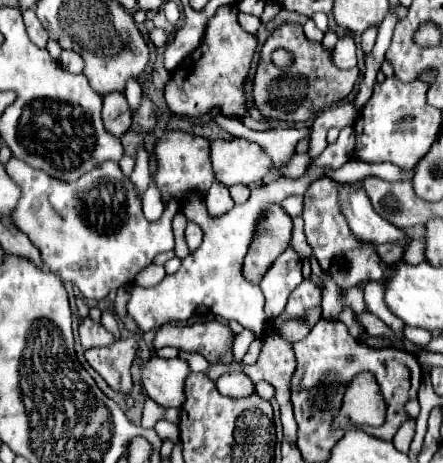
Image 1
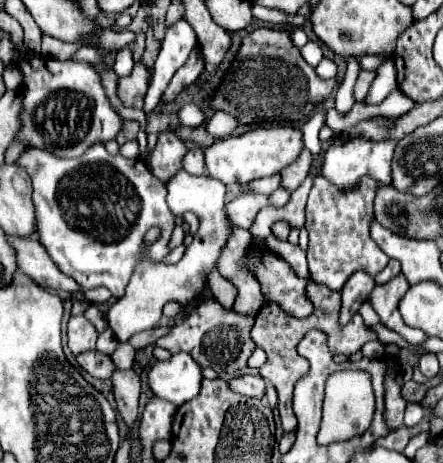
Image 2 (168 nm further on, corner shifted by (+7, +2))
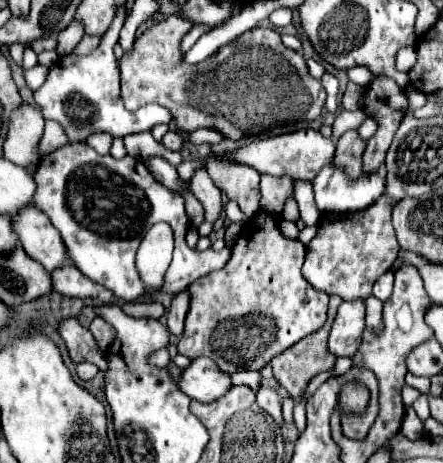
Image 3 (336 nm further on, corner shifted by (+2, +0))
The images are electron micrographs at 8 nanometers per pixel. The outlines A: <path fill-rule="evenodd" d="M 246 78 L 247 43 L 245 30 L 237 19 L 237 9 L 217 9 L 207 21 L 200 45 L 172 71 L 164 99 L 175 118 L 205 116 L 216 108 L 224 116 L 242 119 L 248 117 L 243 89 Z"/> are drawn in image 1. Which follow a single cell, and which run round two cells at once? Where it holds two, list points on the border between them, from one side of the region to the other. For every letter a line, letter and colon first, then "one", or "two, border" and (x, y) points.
A: one

